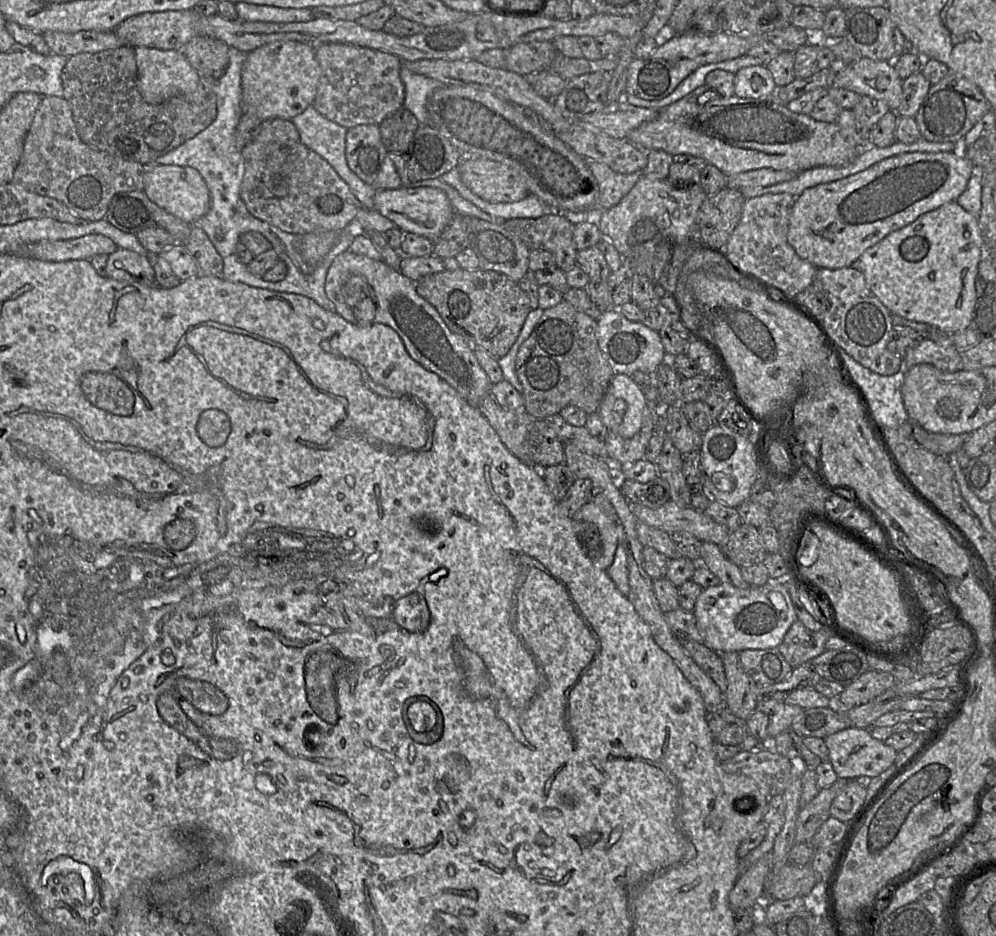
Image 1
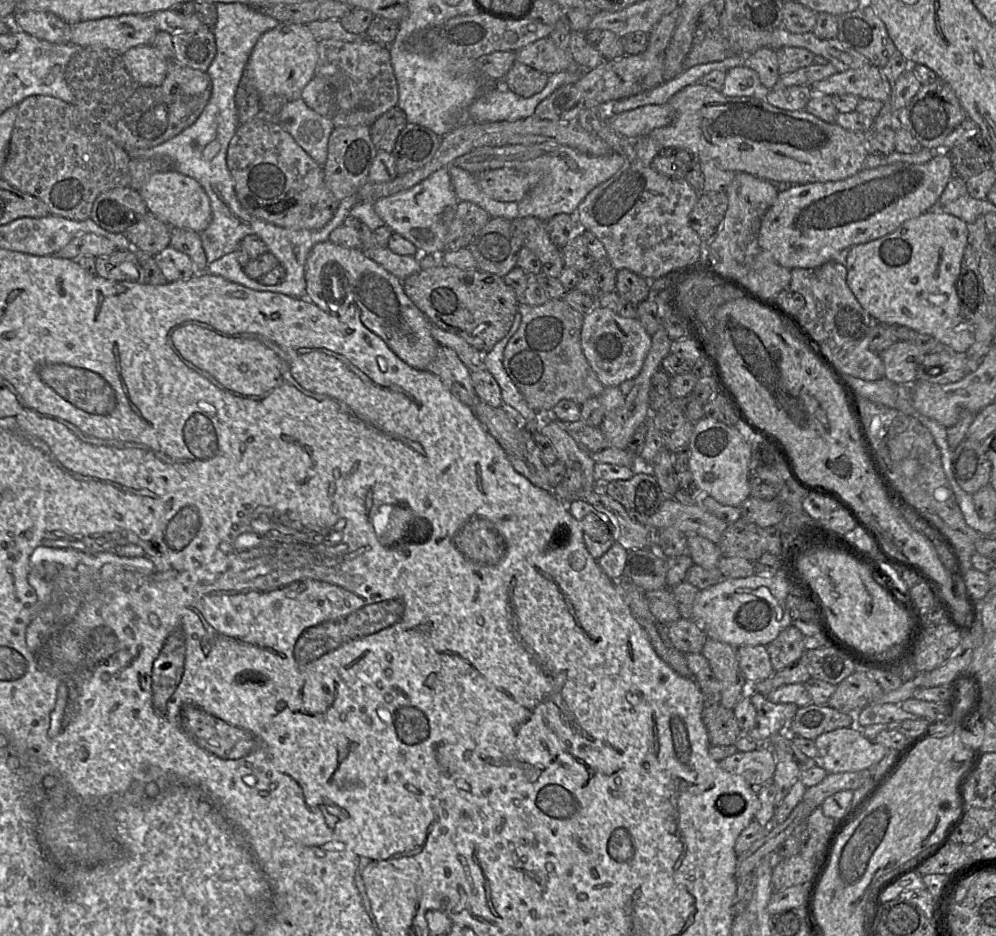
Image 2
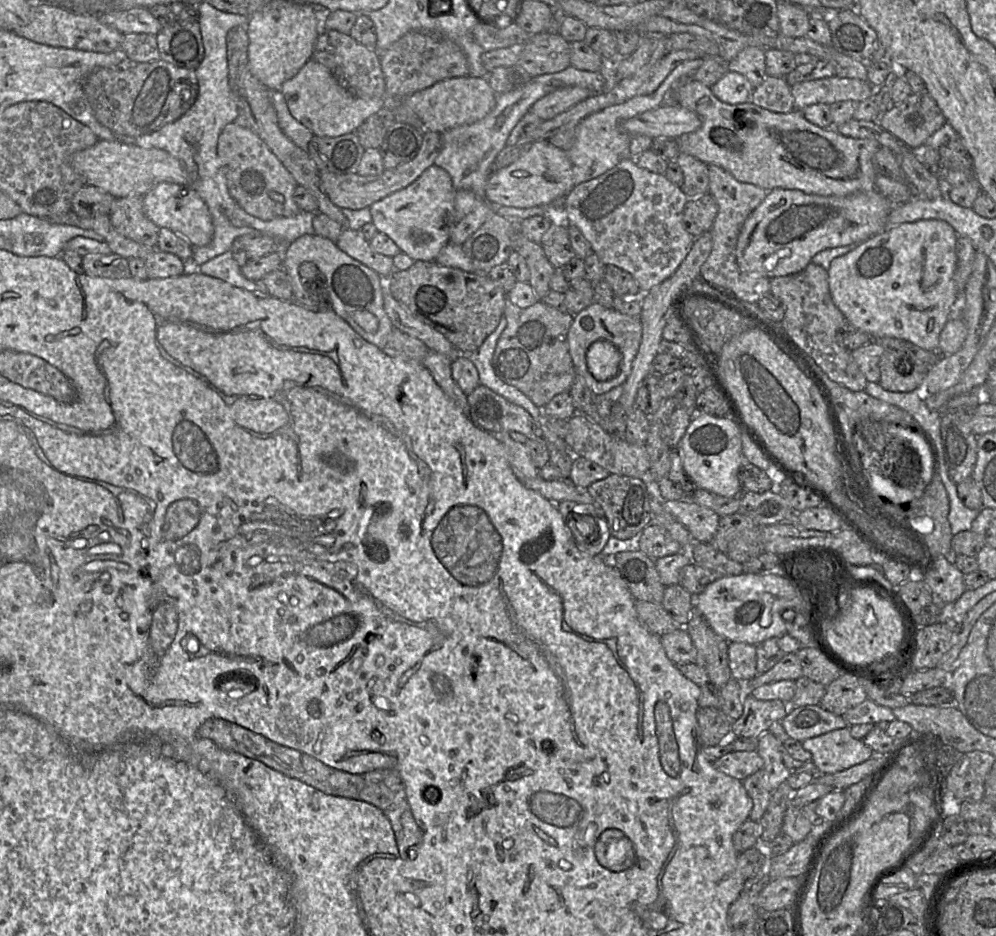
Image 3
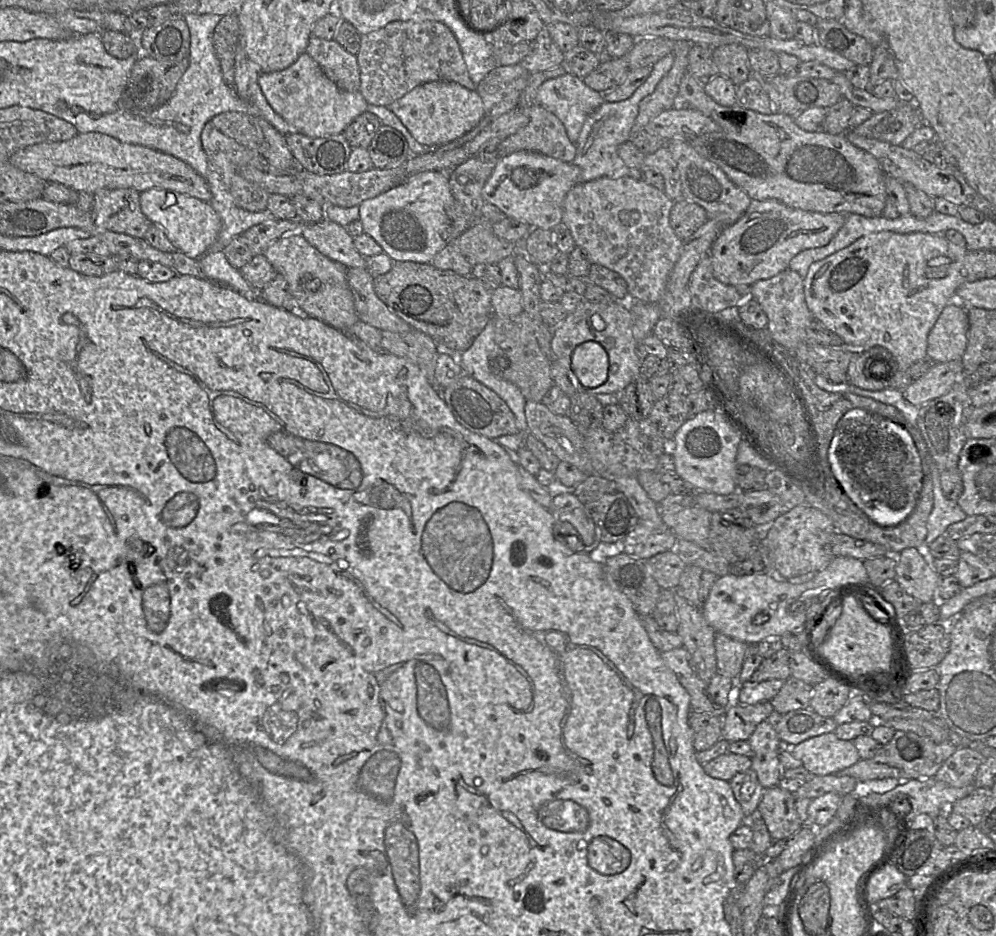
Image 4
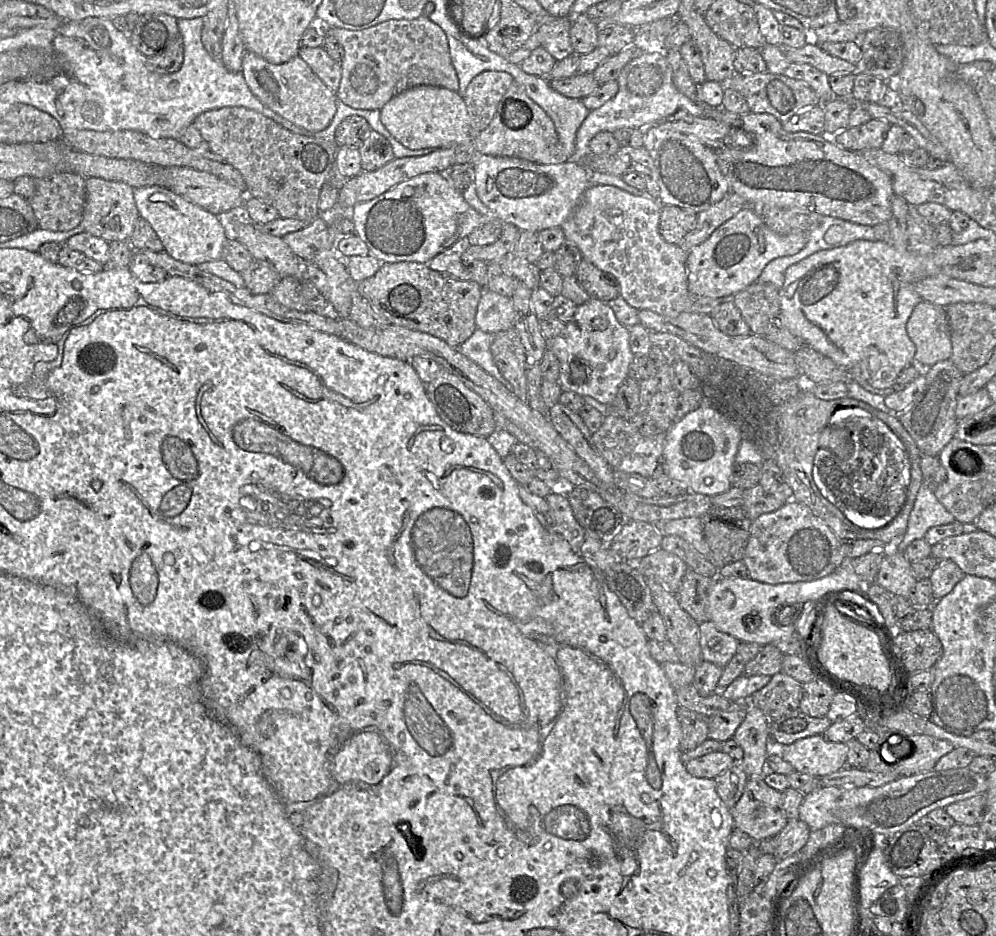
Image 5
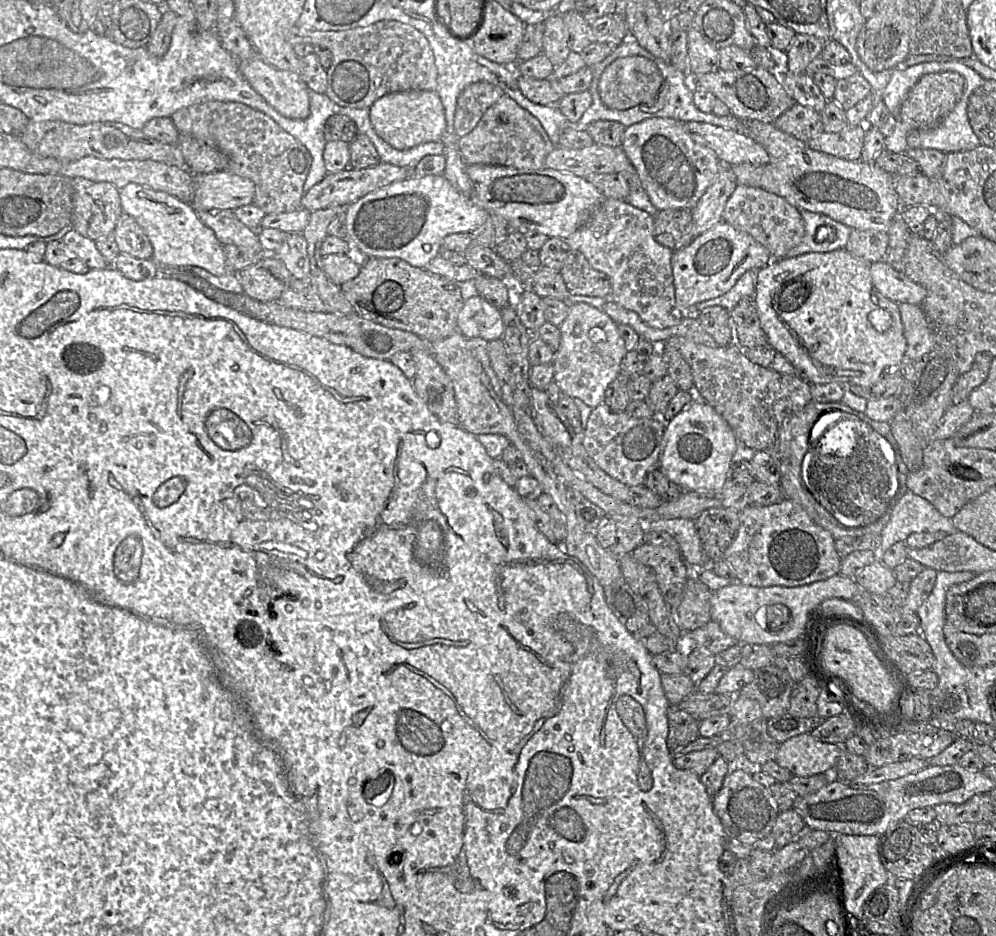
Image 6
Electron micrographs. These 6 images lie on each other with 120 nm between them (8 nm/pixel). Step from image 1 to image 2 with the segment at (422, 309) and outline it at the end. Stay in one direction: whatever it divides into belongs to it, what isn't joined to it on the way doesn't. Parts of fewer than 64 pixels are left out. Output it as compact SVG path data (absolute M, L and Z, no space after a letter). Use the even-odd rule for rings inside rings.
M329 240L317 243L306 260L305 280L306 298L312 303L328 313L338 313L344 308L345 298L347 298L348 303L355 303L358 307L364 326L378 335L401 360L415 369L427 371L441 346L431 335L431 327L435 325L405 294L402 280L369 258L362 249L342 247Z

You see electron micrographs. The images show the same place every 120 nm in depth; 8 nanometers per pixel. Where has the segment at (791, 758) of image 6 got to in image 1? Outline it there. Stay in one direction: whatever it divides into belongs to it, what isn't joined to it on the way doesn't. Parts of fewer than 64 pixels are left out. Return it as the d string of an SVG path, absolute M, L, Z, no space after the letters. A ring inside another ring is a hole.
M849 726L824 738L828 748L828 760L838 778L869 780L880 775L895 761L897 751L885 742L875 739L867 728Z

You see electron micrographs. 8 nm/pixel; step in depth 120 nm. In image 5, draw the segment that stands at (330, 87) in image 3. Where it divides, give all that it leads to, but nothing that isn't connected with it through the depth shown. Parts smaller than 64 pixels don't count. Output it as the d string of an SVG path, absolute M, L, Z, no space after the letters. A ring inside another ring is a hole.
M246 51L240 72L252 93L269 109L309 132L324 130L331 123L337 109L337 96L296 56L284 64L271 64L253 52Z

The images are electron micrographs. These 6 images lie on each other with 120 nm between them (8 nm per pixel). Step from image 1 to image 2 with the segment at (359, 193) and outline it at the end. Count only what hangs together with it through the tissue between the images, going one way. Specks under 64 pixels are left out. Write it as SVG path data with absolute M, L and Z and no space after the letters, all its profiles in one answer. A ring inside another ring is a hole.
M297 99L282 104L277 122L313 160L321 166L325 163L328 140L335 129L330 118L319 115Z

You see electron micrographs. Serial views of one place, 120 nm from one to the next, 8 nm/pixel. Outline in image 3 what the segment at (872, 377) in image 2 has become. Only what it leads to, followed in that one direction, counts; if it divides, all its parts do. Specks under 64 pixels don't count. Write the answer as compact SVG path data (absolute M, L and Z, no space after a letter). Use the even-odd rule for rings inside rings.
M810 263L798 273L770 279L769 294L773 295L783 304L785 313L783 320L779 325L782 332L797 346L797 348L802 353L809 356L831 381L854 392L864 391L868 383L866 377L851 357L851 351L837 341L837 334L847 322L831 297L827 269Z

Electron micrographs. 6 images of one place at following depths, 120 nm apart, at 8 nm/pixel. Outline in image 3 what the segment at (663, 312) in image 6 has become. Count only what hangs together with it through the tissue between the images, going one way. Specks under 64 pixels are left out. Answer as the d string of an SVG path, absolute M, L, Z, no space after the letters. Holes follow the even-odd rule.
M634 156L620 161L602 175L574 186L560 198L564 220L579 228L590 242L593 252L605 265L614 265L630 273L641 293L647 293L668 279L689 253L695 237L683 226L683 210L688 200L681 188L669 181L664 174L639 167Z

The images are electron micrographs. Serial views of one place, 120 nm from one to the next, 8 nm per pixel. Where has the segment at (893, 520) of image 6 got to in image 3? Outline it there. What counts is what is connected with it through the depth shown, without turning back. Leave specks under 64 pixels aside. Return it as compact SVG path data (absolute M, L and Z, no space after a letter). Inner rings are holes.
M939 461L937 469L949 498L948 521L953 535L961 531L970 530L972 522L980 510L972 510L962 503L958 497L957 484L949 479L945 466L941 466Z

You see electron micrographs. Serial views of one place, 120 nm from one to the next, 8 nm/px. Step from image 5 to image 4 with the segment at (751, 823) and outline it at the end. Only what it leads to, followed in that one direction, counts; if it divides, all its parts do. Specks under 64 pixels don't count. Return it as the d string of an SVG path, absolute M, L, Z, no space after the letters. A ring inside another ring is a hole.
M778 785L764 788L757 807L772 839L789 839L802 826L795 808L795 797Z

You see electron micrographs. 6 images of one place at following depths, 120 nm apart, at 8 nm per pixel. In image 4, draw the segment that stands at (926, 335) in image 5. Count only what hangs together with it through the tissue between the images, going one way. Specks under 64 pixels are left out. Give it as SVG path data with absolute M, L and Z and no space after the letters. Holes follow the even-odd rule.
M948 304L927 339L927 358L934 363L961 360L967 347L969 316L965 306Z

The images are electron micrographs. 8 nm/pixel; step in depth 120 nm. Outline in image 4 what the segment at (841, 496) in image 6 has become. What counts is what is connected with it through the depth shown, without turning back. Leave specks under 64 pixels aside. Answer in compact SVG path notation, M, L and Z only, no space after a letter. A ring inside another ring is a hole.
M857 408L847 411L838 421L833 438L827 451L827 463L834 479L839 482L839 484L845 491L845 495L872 522L880 526L886 526L886 523L900 519L911 512L916 504L917 497L922 492L922 487L925 482L926 476L926 465L924 464L924 466L922 466L921 458L915 446L914 440L911 434L904 427L879 415L869 413L866 410Z

